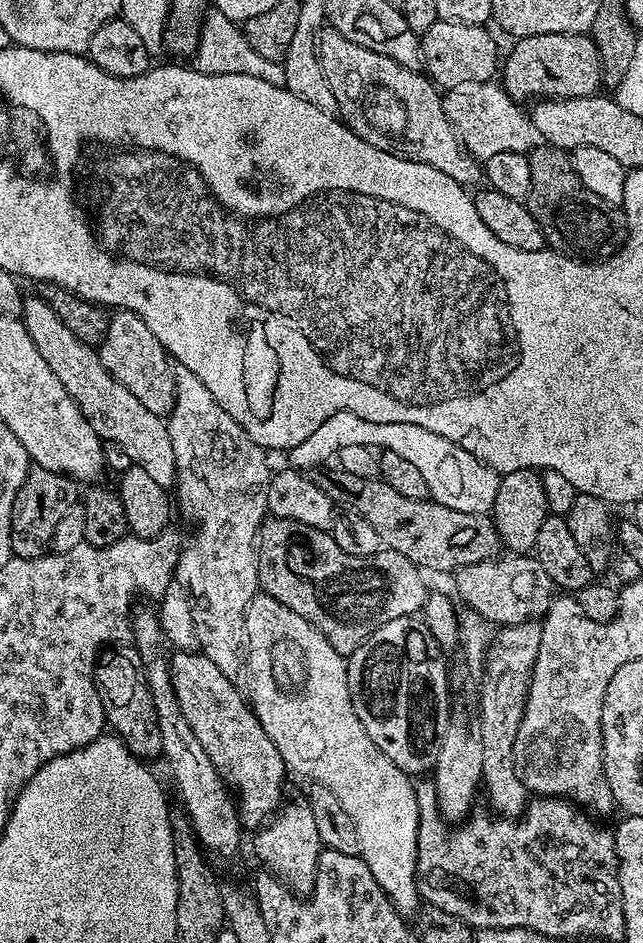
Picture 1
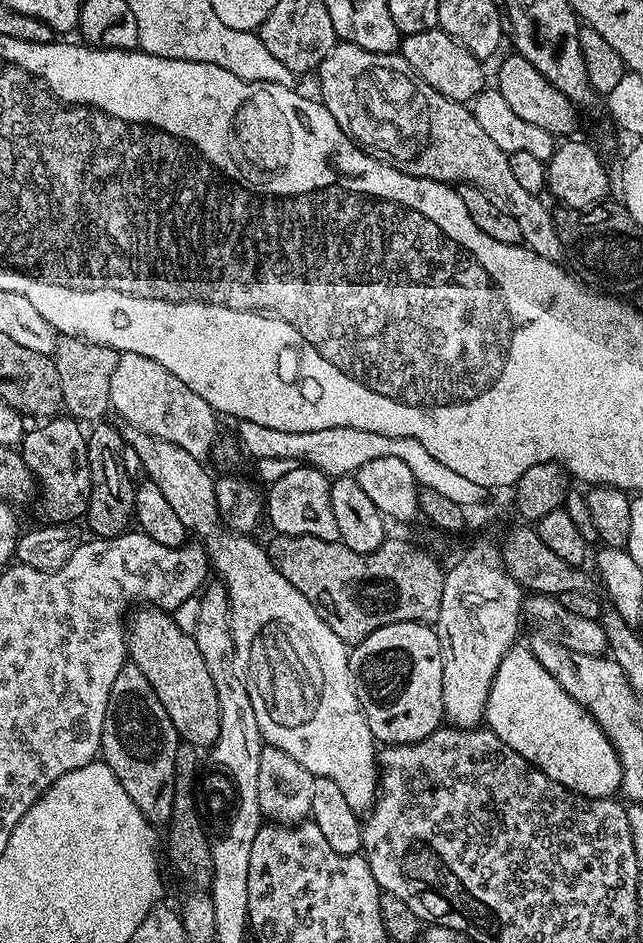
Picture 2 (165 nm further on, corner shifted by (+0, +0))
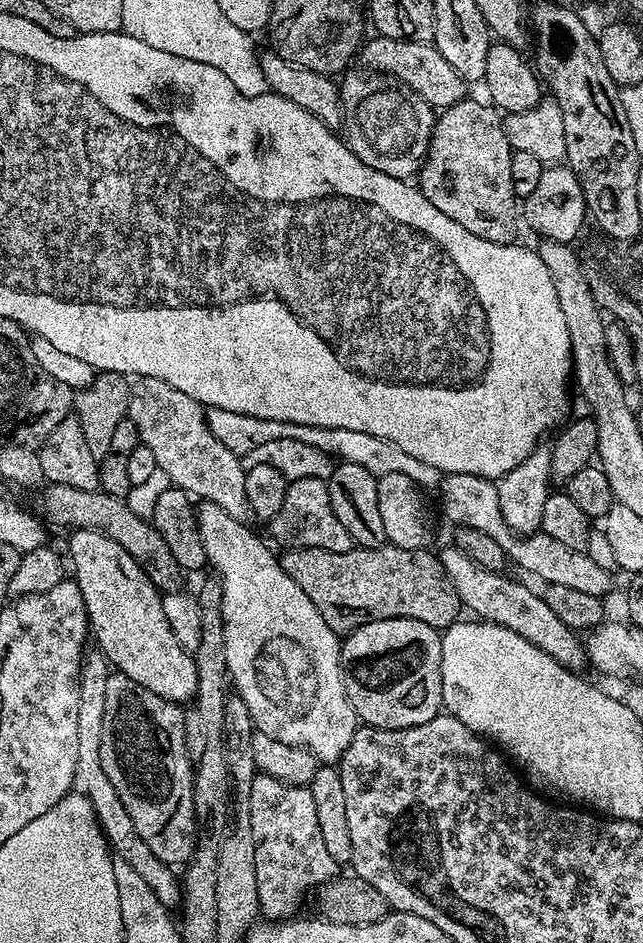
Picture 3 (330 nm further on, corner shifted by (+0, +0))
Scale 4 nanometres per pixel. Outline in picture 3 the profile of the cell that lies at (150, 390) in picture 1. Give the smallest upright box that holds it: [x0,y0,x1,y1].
[127,376,249,519]

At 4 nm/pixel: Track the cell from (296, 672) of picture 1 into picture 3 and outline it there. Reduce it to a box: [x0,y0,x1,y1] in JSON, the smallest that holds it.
[196,502,358,765]

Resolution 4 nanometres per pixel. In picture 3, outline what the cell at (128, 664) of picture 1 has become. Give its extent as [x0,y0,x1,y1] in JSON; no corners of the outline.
[100,671,197,866]

